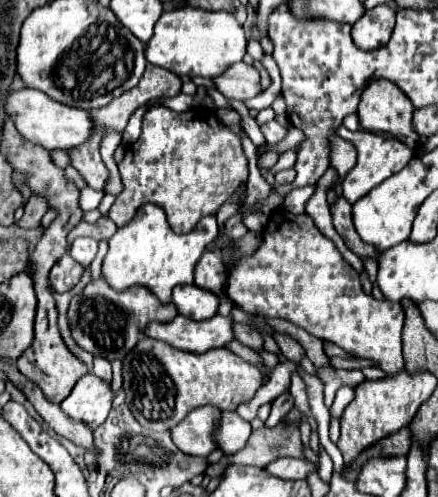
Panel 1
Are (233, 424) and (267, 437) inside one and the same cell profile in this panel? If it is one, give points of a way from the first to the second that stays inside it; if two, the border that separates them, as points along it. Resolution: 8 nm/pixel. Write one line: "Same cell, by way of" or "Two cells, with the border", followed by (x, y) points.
Two cells, with the border (224, 455), (232, 455), (236, 452), (239, 452), (247, 444), (247, 441), (249, 440), (249, 437), (252, 434), (252, 430)

